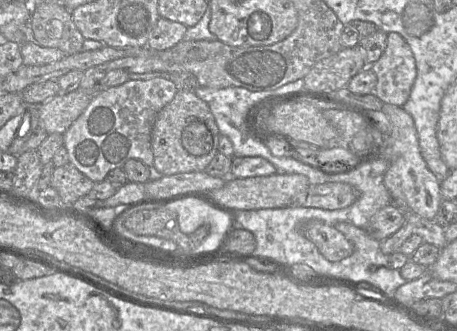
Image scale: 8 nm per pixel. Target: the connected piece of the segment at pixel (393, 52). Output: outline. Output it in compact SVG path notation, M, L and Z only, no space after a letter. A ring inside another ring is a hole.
M396 32L388 33L387 46L371 69L377 76L374 94L384 103L403 107L417 76L415 58L407 41Z

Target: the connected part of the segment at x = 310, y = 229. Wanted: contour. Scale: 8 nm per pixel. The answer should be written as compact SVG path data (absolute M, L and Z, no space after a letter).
M319 220L300 225L300 232L331 262L340 262L354 252L354 245L335 226Z

